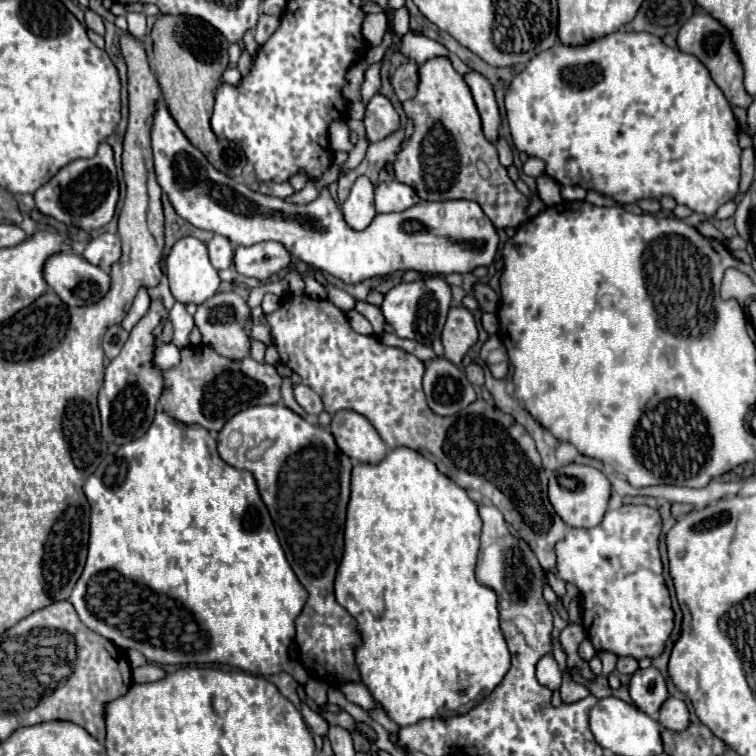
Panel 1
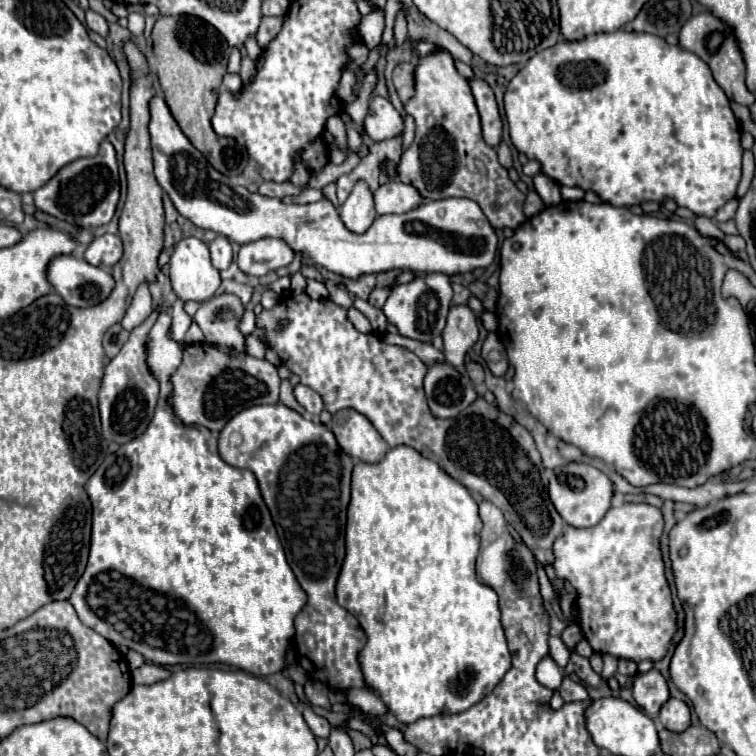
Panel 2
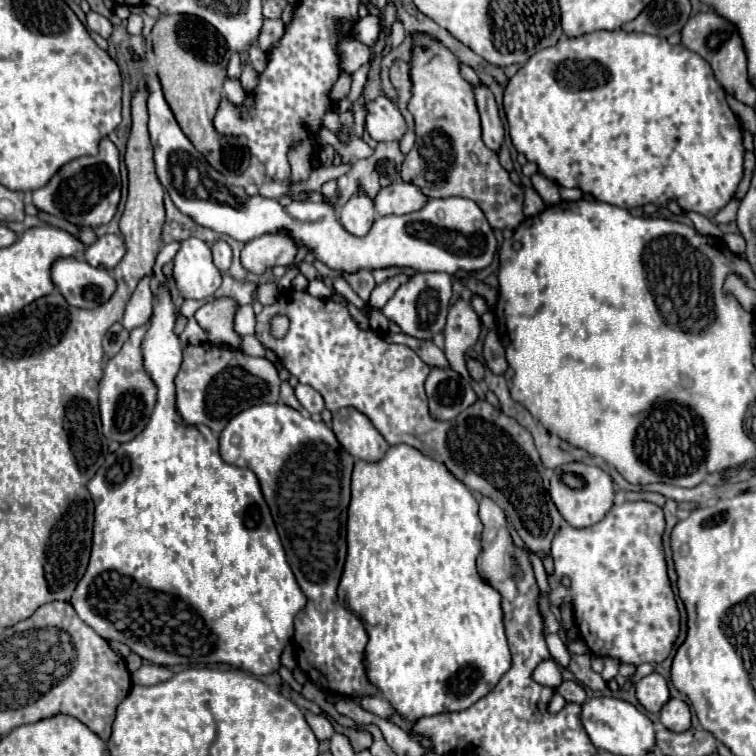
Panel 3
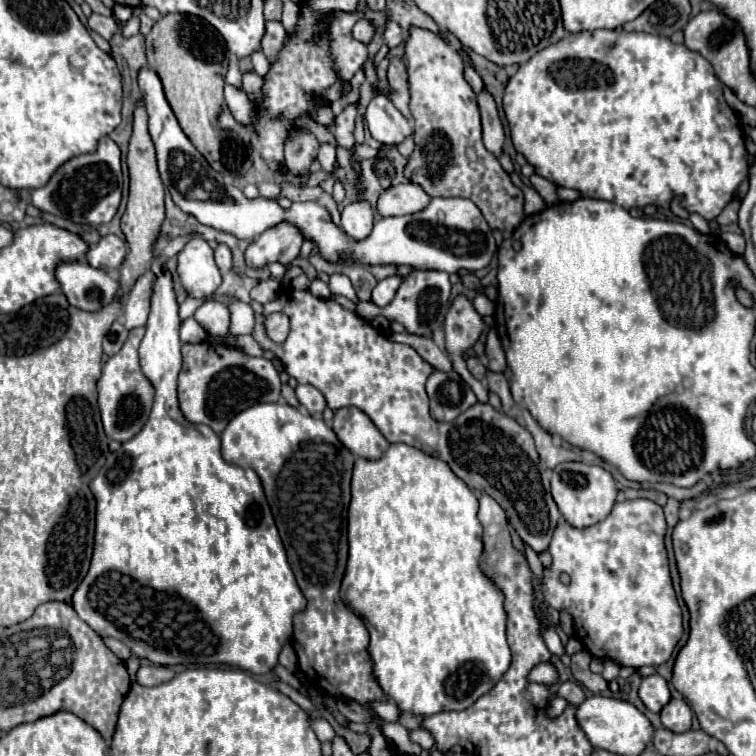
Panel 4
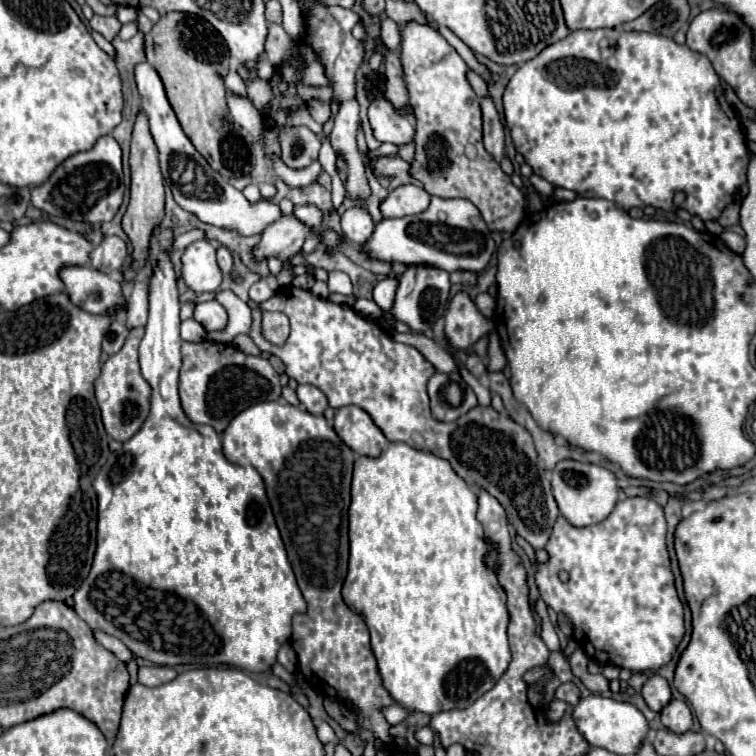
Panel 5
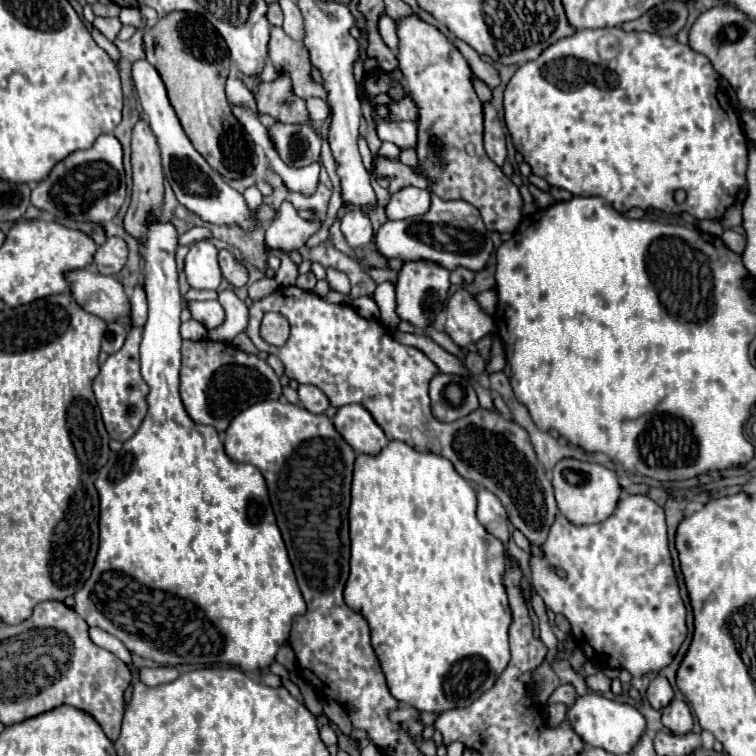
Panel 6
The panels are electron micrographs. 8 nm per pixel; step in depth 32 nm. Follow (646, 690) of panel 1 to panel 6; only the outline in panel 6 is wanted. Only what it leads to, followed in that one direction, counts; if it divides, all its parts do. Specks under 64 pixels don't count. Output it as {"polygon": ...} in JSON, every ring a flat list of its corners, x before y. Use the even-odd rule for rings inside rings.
{"polygon":[[658,674,658,676,652,680,650,688,648,688,648,702,650,702,650,706,656,708,656,710,662,710,664,706,670,704,672,698,674,698,674,690,672,690,668,678]]}

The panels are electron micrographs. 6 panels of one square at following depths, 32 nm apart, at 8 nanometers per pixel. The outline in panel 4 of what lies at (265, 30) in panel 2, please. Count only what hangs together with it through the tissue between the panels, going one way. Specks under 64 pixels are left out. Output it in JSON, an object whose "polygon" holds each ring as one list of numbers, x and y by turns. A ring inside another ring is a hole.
{"polygon":[[266,22,266,34,264,34,264,40,262,40,262,52,266,54,266,58,270,62,274,62,278,58,278,54,286,46,286,40,288,40,288,34,286,34,282,22]]}

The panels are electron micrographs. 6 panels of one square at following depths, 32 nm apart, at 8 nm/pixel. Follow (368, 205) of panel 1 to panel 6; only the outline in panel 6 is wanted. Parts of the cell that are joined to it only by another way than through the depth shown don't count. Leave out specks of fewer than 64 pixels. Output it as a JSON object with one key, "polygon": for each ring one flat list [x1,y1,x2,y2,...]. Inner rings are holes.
{"polygon":[[348,210,342,216,342,234,350,248,364,248,374,238,370,218,362,210]]}

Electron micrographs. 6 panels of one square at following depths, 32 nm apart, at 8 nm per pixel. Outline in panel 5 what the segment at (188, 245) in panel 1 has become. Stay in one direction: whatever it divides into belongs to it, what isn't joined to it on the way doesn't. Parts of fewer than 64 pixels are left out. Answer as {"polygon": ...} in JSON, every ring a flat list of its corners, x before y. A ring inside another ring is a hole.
{"polygon":[[208,240,192,242,182,256,182,276,194,292,216,292,222,272,216,262,216,248]]}

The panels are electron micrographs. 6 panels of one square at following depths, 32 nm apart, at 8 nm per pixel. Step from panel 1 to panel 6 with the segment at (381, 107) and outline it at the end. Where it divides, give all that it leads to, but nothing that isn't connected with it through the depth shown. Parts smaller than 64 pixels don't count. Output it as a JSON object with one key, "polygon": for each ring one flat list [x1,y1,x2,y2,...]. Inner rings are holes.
{"polygon":[[376,108,372,116,380,140,390,140,400,150,418,146,418,126,414,122,386,122,386,108]]}

